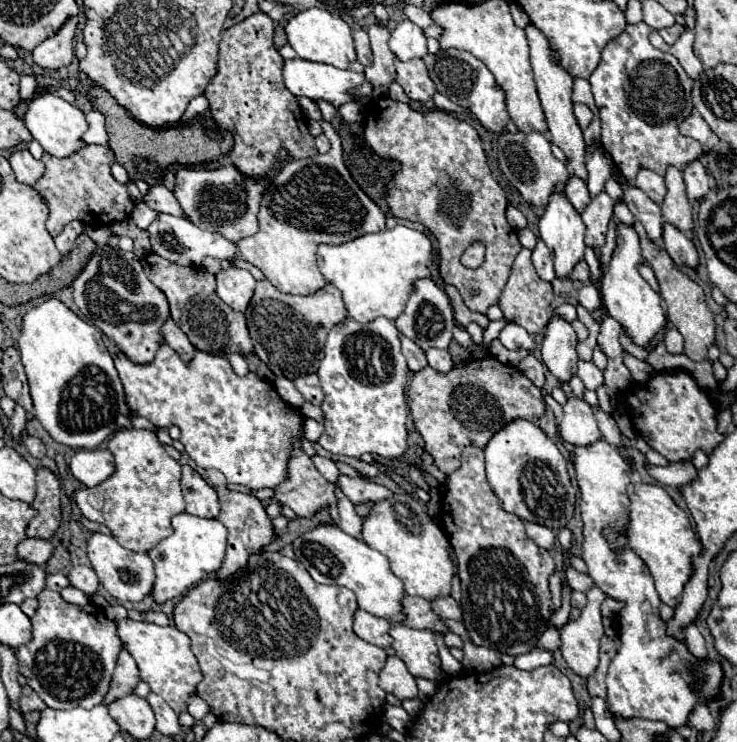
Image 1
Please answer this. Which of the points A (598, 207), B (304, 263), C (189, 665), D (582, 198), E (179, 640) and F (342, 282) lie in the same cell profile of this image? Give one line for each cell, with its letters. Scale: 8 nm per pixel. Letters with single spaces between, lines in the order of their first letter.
A
B
C E
D
F

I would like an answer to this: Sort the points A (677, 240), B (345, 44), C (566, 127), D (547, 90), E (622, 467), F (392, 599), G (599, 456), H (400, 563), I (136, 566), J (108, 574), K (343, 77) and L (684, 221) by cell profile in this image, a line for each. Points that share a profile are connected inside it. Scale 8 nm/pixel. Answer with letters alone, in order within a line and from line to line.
A
B
C D
E G
F
H
I J
K
L

